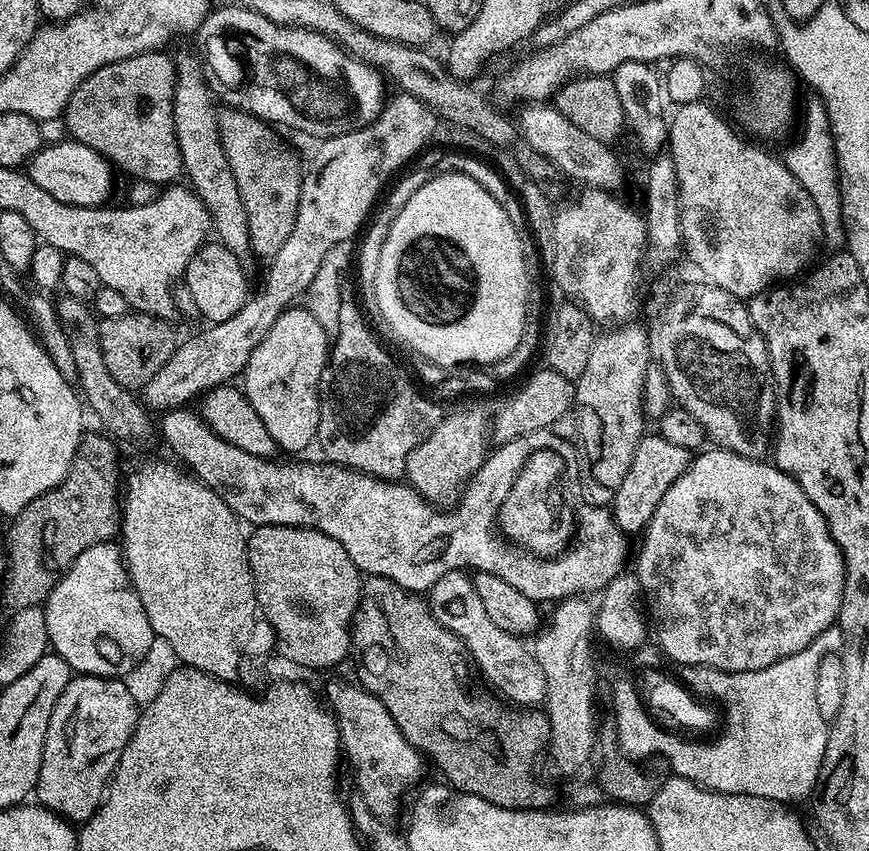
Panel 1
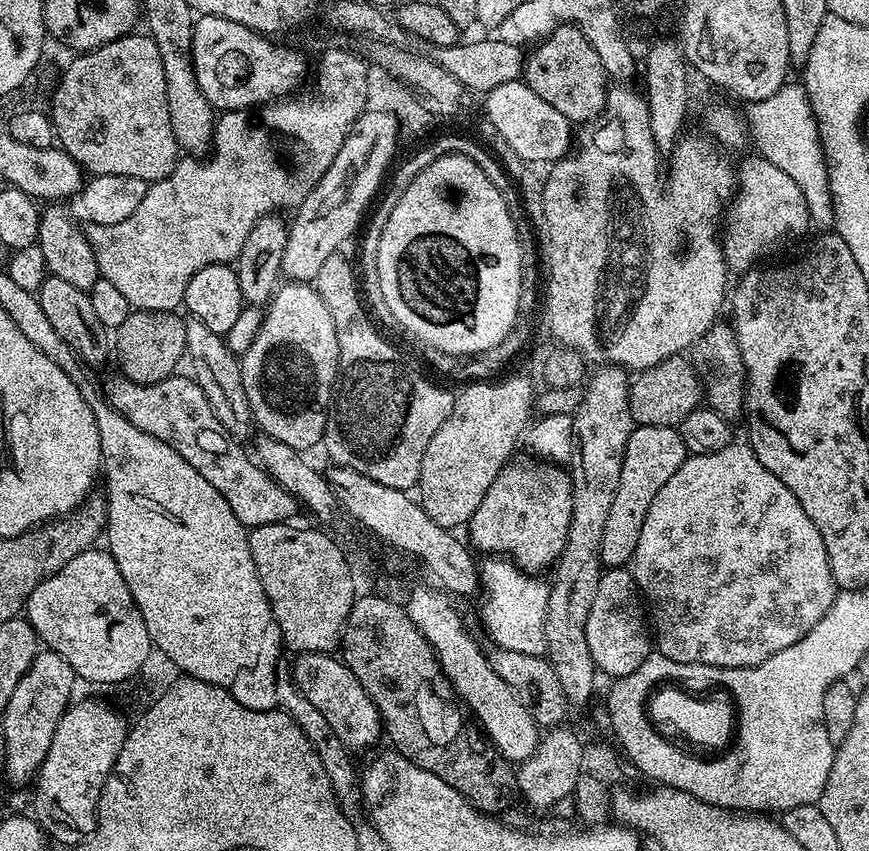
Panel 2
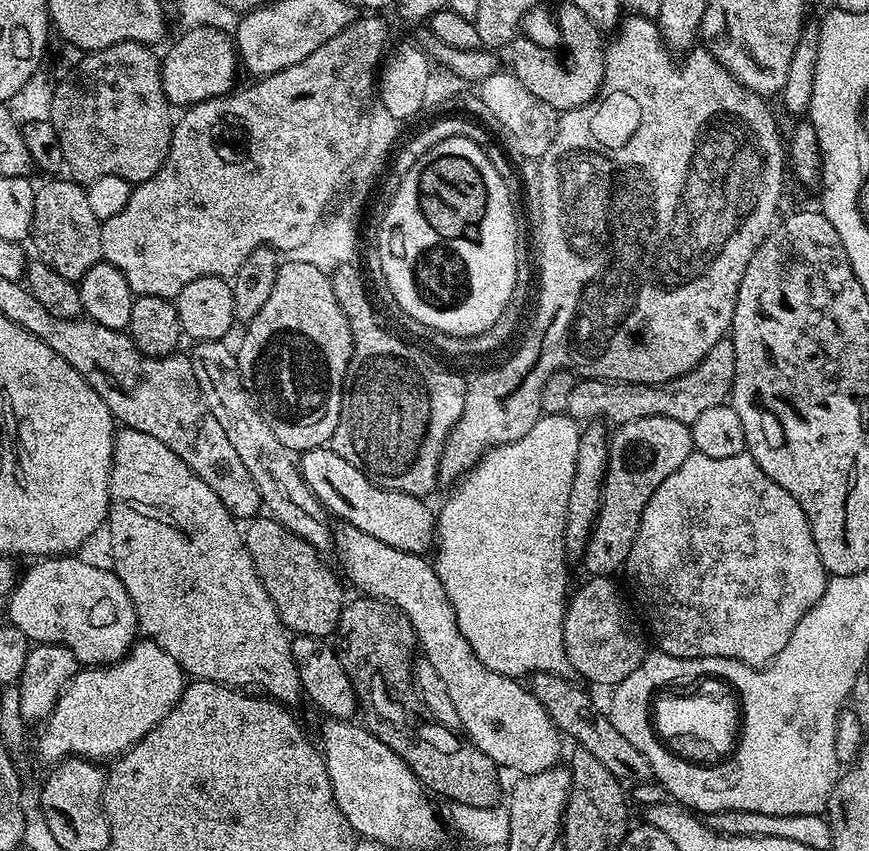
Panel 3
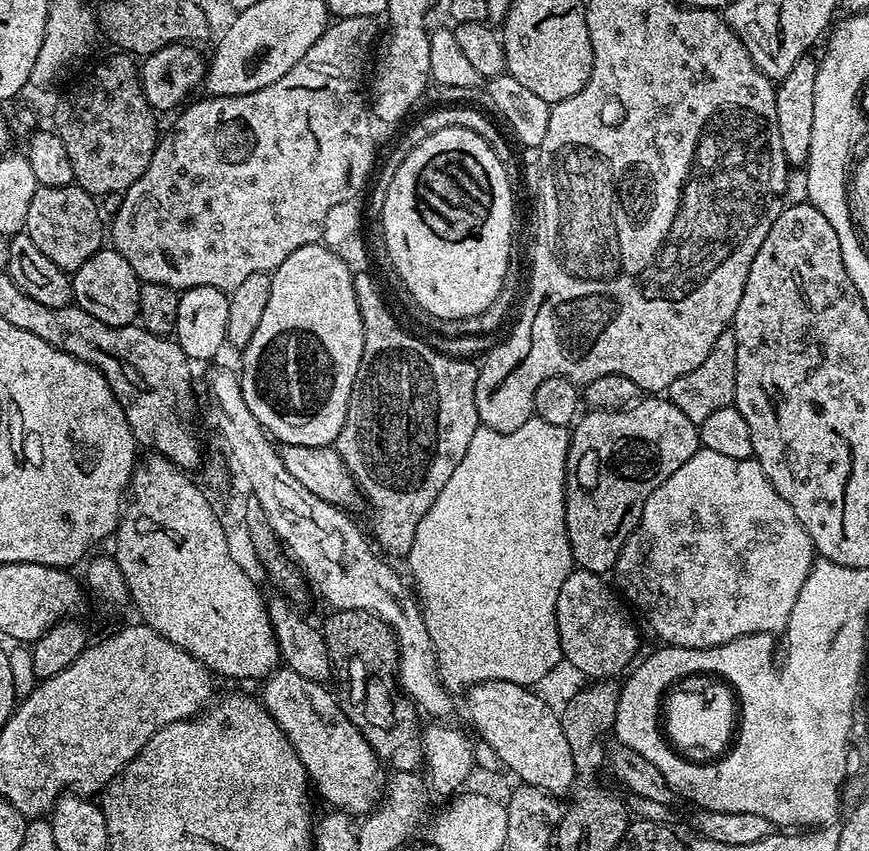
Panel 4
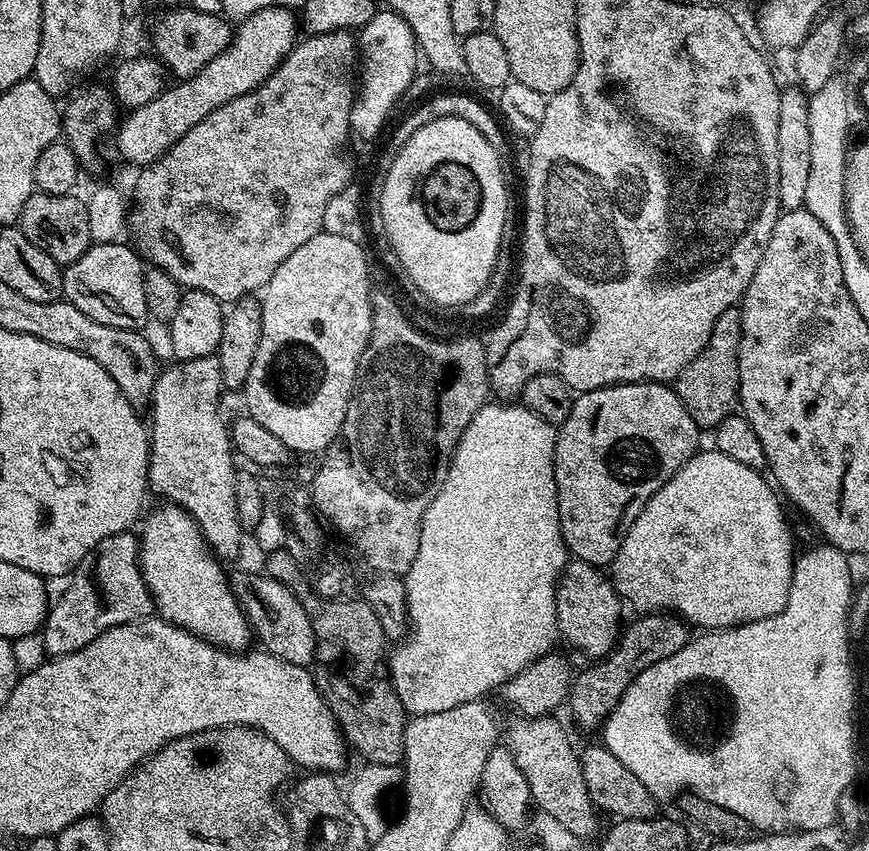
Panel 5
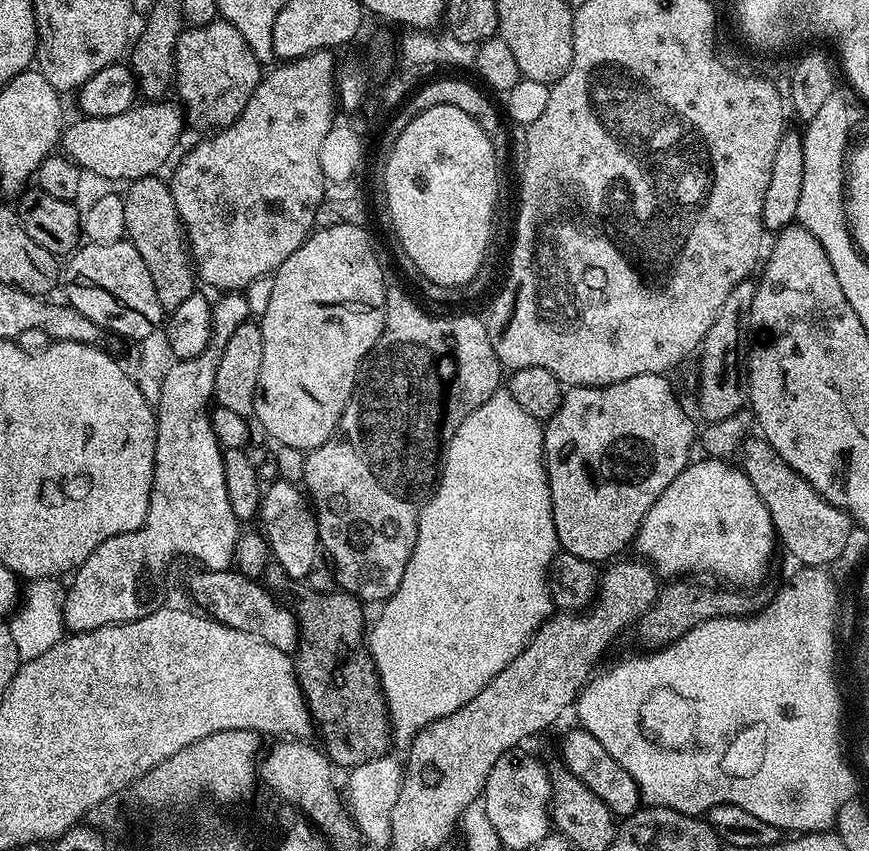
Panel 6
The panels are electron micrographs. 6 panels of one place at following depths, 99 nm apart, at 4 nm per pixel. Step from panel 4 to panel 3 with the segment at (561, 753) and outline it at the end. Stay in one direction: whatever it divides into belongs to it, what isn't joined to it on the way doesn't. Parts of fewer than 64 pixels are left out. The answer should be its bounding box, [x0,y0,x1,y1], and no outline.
[332,522,562,776]

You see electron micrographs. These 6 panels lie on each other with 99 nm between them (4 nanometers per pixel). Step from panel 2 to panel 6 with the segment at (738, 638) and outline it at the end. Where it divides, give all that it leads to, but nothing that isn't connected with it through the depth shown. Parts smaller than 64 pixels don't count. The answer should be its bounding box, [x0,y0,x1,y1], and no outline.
[634,458,778,586]

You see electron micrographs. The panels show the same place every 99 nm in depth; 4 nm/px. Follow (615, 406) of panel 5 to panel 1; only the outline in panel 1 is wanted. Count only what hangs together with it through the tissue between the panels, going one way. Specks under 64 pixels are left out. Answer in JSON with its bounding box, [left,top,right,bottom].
[610,434,690,534]

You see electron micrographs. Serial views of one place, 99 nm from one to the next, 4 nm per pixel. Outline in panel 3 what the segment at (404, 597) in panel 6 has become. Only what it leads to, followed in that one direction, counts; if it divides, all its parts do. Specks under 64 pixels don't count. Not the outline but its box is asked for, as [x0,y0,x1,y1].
[434,414,581,678]

